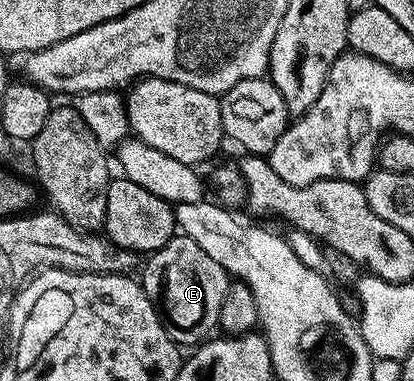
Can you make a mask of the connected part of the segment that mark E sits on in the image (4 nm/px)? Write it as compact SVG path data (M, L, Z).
M182 233L176 234L148 259L151 260L148 263L146 260L141 271L143 292L151 298L151 307L163 314L161 321L169 337L180 345L202 344L218 328L221 305L227 296L227 270L217 265L197 241Z

